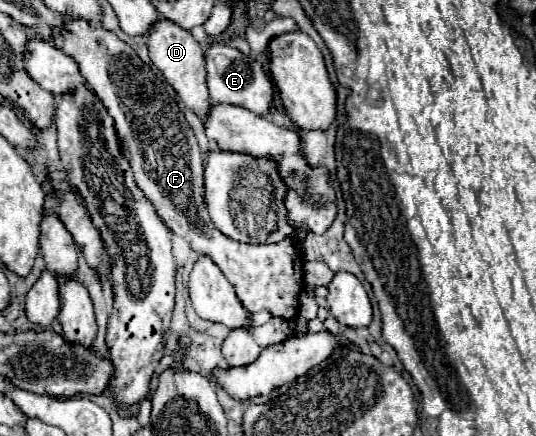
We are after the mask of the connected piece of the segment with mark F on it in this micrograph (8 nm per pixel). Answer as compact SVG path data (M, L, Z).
M67 18L51 42L77 62L85 82L115 120L123 156L131 162L135 182L153 202L167 228L183 236L195 252L215 260L247 312L267 310L271 316L295 318L303 286L303 258L297 254L295 242L283 238L277 244L241 244L211 224L203 190L203 156L195 134L153 70L113 32L95 28L83 18Z

